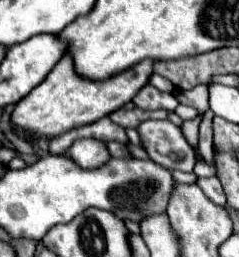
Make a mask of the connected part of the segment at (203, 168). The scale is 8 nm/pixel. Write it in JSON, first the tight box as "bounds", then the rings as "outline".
{"bounds":[194,159,216,177],"outline":[[[198,159],[198,165],[194,167],[194,173],[198,177],[212,177],[212,175],[216,175],[216,167],[212,163],[208,163],[206,159]]]}

